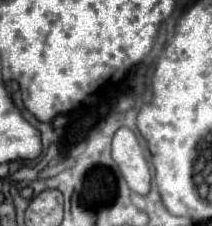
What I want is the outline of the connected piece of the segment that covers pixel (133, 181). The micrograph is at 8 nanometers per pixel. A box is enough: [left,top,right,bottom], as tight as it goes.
[112,128,150,194]

